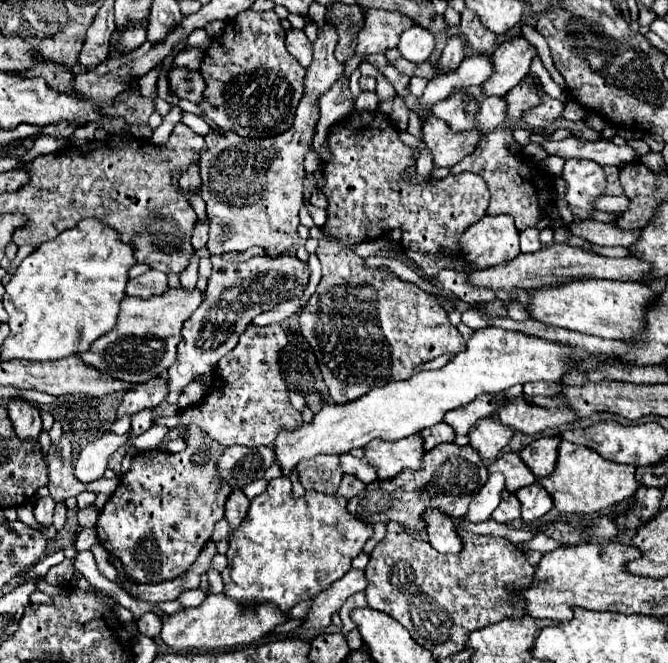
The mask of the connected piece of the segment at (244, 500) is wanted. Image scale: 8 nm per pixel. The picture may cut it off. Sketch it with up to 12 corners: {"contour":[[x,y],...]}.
{"contour":[[233,490],[225,504],[231,530],[243,522],[251,504],[241,490]]}

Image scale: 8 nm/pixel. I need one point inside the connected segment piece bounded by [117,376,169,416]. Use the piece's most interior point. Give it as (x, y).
(152, 393)

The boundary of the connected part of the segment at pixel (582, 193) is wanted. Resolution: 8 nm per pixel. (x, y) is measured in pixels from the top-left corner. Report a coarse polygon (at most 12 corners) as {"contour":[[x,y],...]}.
{"contour":[[565,160],[565,202],[589,220],[605,194],[605,172],[593,160]]}

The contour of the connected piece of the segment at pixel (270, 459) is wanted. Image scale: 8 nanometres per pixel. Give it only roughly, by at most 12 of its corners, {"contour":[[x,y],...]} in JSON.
{"contour":[[229,446],[217,474],[233,488],[263,478],[275,462],[269,446]]}

